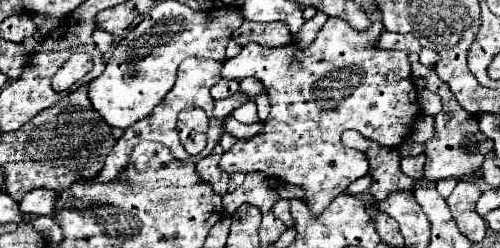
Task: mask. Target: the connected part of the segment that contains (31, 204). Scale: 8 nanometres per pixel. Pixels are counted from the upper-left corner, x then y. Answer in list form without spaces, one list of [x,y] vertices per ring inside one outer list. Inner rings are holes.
[[[32,190],[20,202],[20,210],[36,216],[54,216],[58,212],[56,202],[58,202],[58,194],[54,194],[52,190]]]

